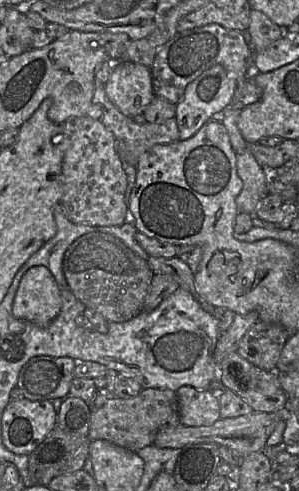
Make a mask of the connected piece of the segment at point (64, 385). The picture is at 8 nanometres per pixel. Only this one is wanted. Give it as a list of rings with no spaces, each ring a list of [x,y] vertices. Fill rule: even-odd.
[[[33,357],[20,370],[16,387],[31,401],[64,399],[69,395],[76,364],[70,357]]]

